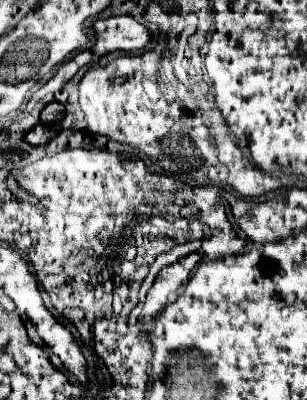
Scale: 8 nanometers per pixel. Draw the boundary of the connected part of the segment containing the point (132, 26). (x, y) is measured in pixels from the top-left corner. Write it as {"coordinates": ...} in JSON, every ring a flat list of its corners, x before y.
{"coordinates":[[112,16,94,24,96,46,92,52,104,56,110,52,142,50,150,42,150,30,132,16]]}

